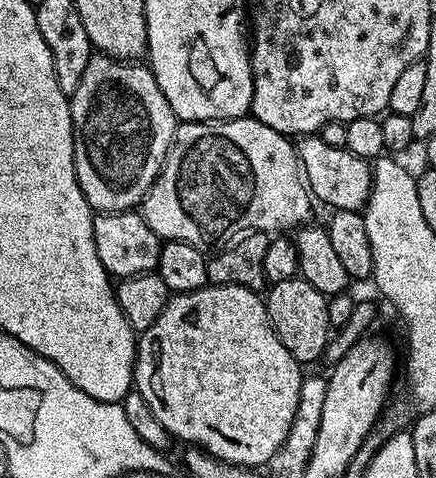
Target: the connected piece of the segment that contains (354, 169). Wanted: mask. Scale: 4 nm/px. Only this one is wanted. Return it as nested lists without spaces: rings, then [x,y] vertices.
[[[318,134],[301,137],[296,144],[298,163],[302,165],[302,174],[315,201],[327,204],[330,210],[339,212],[357,212],[365,209],[370,197],[370,187],[374,185],[374,173],[371,161],[352,154],[347,148],[330,146],[321,140]]]

